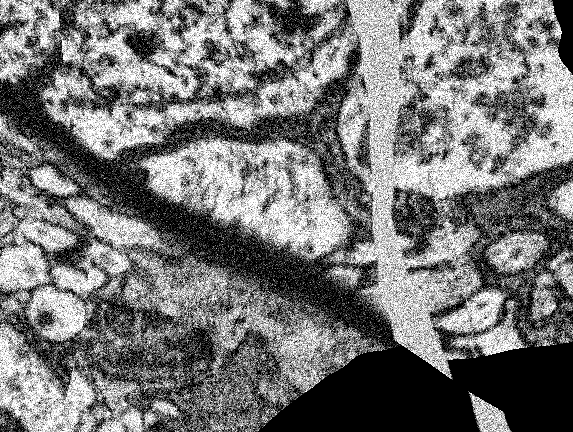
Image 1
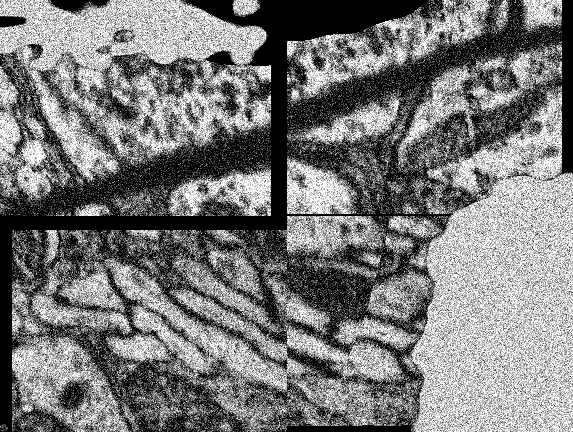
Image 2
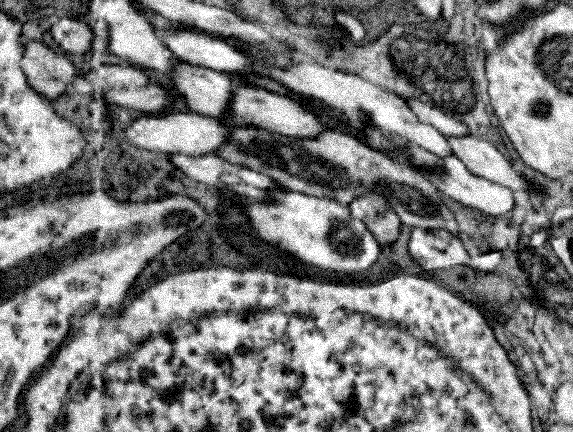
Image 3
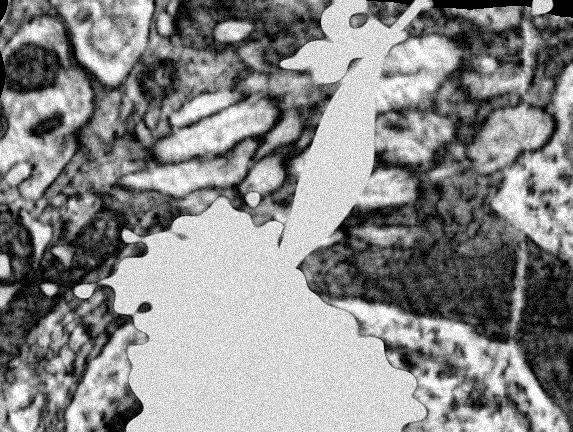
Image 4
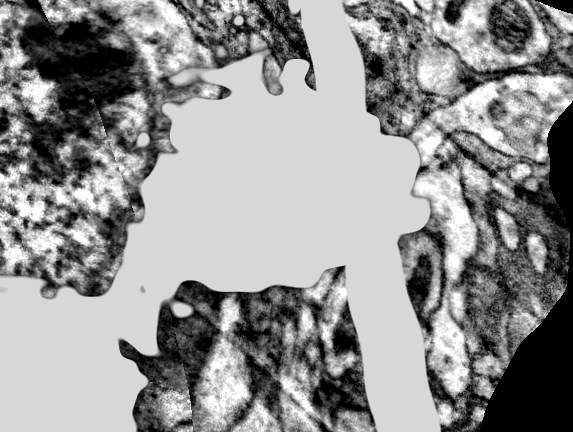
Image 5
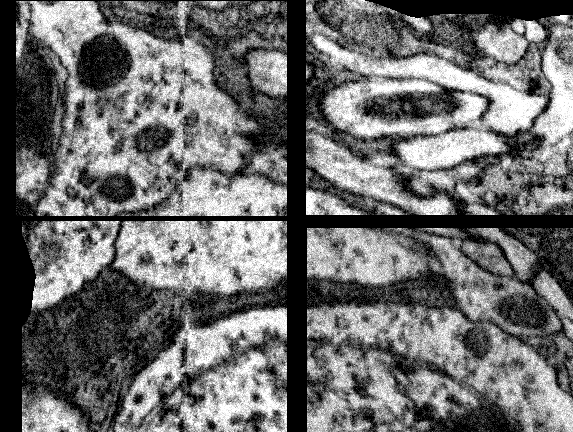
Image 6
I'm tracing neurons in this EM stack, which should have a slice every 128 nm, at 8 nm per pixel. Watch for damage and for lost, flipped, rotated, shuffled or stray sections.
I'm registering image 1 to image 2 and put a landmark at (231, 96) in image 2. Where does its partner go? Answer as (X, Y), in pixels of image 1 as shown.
(129, 5)

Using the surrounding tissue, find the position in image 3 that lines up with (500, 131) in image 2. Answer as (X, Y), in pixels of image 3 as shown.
(68, 243)

